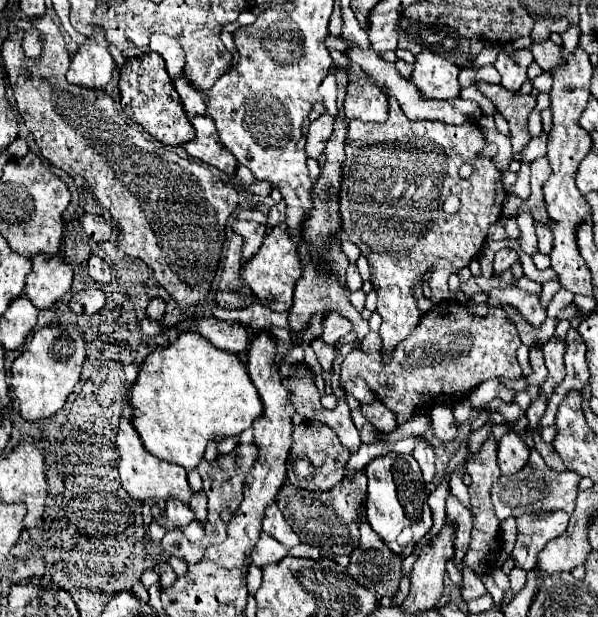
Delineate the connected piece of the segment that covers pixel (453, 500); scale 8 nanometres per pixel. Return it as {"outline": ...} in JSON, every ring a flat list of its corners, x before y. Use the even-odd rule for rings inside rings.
{"outline":[[453,493,447,497,447,509,445,511,447,511,445,521,455,527,455,563,460,570,463,570,462,559,467,547,469,547,473,515]]}

